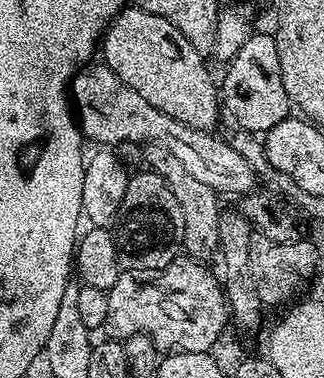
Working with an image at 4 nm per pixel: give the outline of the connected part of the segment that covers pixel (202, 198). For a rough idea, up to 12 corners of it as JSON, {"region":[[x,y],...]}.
{"region":[[145,145],[145,163],[176,194],[182,248],[199,262],[219,251],[219,193],[180,158]]}

